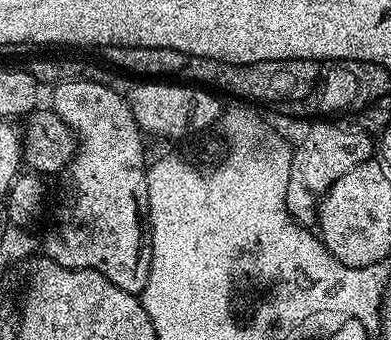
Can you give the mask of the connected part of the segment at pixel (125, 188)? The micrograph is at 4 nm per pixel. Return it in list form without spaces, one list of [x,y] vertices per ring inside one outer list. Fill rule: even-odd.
[[[72,81],[62,82],[51,90],[52,101],[50,107],[64,120],[64,122],[72,128],[72,132],[78,138],[78,148],[72,162],[58,174],[60,186],[56,189],[56,210],[52,213],[52,222],[48,225],[48,230],[42,233],[42,249],[46,254],[47,260],[57,261],[62,267],[70,267],[71,269],[89,269],[90,271],[98,271],[102,275],[106,275],[106,279],[110,279],[110,283],[114,283],[114,287],[122,287],[122,291],[143,294],[146,287],[146,279],[150,275],[150,263],[152,262],[152,234],[148,227],[148,169],[146,161],[144,165],[144,140],[145,134],[138,127],[138,123],[132,114],[132,108],[128,105],[128,97],[119,93],[119,88],[112,88],[102,83]]]

